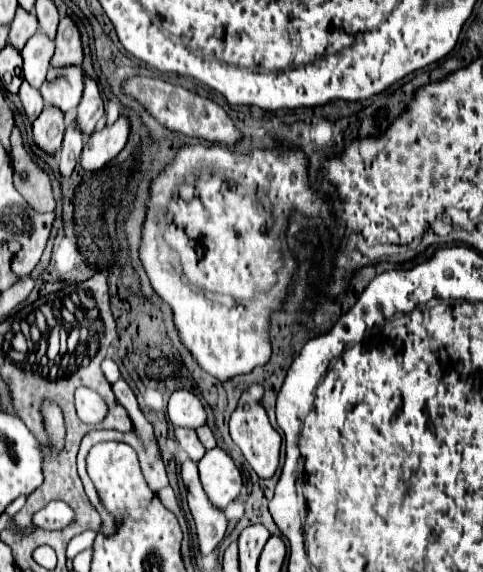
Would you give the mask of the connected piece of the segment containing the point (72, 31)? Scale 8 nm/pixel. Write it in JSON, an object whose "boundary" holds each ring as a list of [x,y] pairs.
{"boundary":[[[62,17],[56,33],[56,51],[52,57],[52,67],[82,65],[82,45],[80,31],[70,17]]]}

